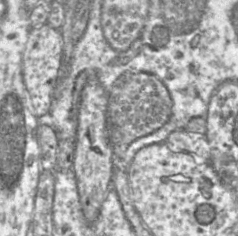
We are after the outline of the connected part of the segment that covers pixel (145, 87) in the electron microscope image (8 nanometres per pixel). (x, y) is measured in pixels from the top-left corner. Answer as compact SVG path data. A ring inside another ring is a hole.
M125 73L113 84L107 107L107 130L116 160L120 160L135 140L160 129L171 116L172 100L165 85L153 74Z

